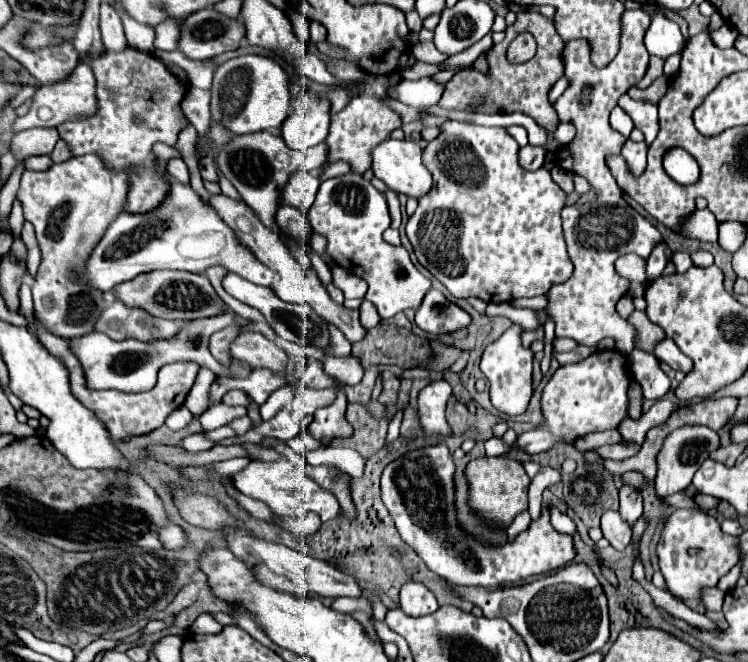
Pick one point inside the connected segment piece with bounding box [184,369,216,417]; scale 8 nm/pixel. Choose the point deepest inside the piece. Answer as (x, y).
(197, 401)

